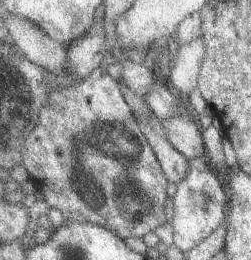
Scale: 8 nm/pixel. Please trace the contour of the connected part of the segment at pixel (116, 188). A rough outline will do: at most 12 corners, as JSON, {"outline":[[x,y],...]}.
{"outline":[[107,64],[22,146],[66,221],[170,224],[171,180]]}

